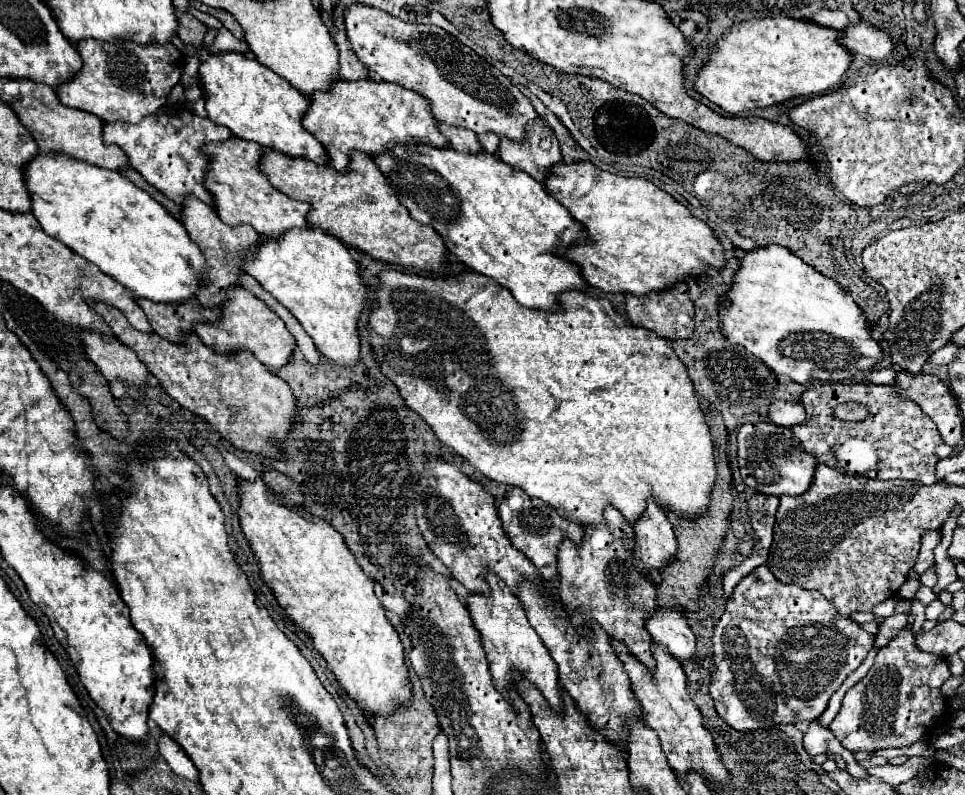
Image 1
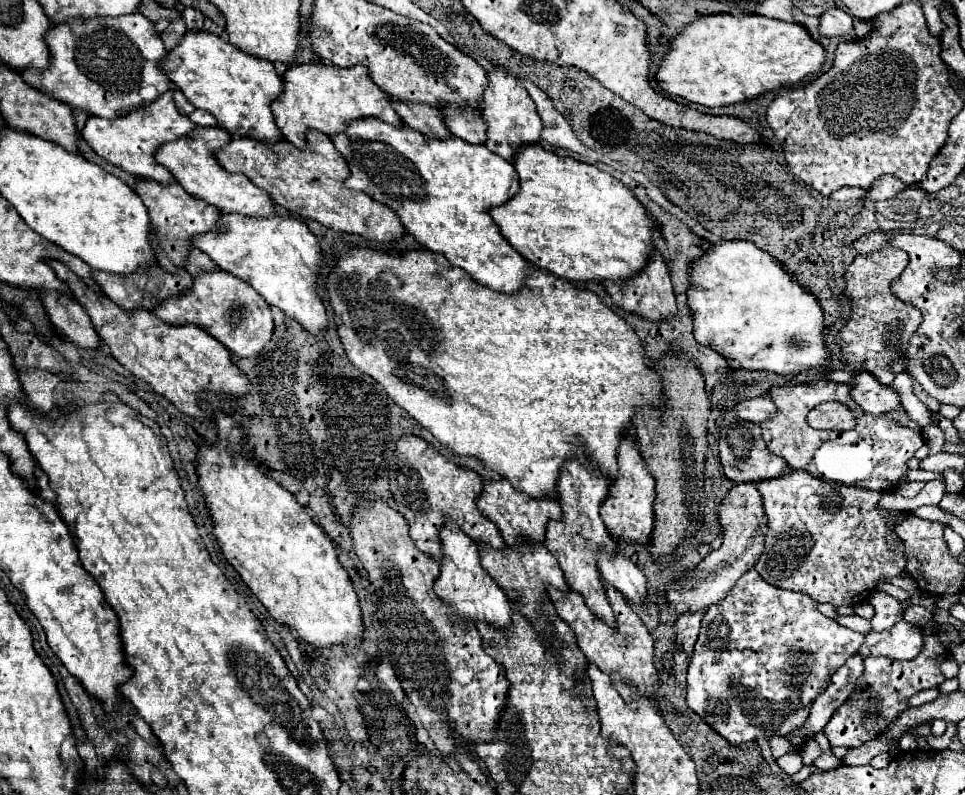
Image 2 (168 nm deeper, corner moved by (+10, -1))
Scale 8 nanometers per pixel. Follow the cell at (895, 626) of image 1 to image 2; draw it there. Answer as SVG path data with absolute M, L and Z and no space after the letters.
M858 654L848 658L846 664L842 668L838 668L834 672L834 676L830 678L830 686L814 700L808 720L800 728L796 728L794 732L790 732L786 736L796 754L802 754L804 742L808 738L814 738L828 724L832 714L850 698L850 694L854 692L856 680L864 672L862 662L864 662L862 656L858 656Z

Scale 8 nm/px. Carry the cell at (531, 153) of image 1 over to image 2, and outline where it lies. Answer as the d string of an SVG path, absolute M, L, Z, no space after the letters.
M496 66L486 76L488 76L488 86L484 90L484 102L482 102L482 114L484 114L484 120L488 124L486 148L490 148L494 154L502 156L504 160L512 162L512 156L520 146L532 144L540 138L542 120L536 112L534 100L520 86L518 78L514 74L510 74L508 68Z

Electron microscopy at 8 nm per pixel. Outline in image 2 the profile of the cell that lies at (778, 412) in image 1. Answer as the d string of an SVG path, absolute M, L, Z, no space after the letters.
M756 396L756 398L748 398L748 400L742 400L740 404L734 406L736 410L736 418L738 420L748 420L748 422L764 422L764 418L770 418L774 416L774 402L770 402L768 396Z

